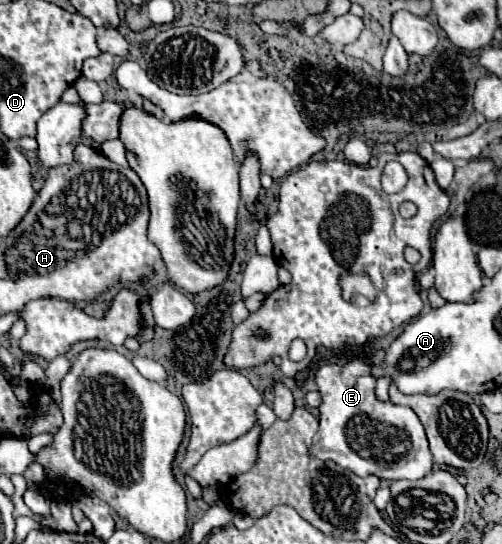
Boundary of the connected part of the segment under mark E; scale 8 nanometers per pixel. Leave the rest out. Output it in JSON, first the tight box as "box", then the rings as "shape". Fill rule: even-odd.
{"box":[310,359,434,481],"shape":[[[354,359],[348,365],[322,365],[316,373],[316,385],[322,393],[322,405],[320,405],[320,429],[314,435],[314,443],[310,447],[310,457],[334,461],[336,465],[350,469],[358,477],[376,475],[380,479],[396,481],[396,479],[418,479],[428,475],[434,469],[434,459],[428,449],[424,427],[420,425],[418,415],[410,407],[392,405],[390,401],[382,403],[374,395],[376,381],[370,375],[368,363]]]}

